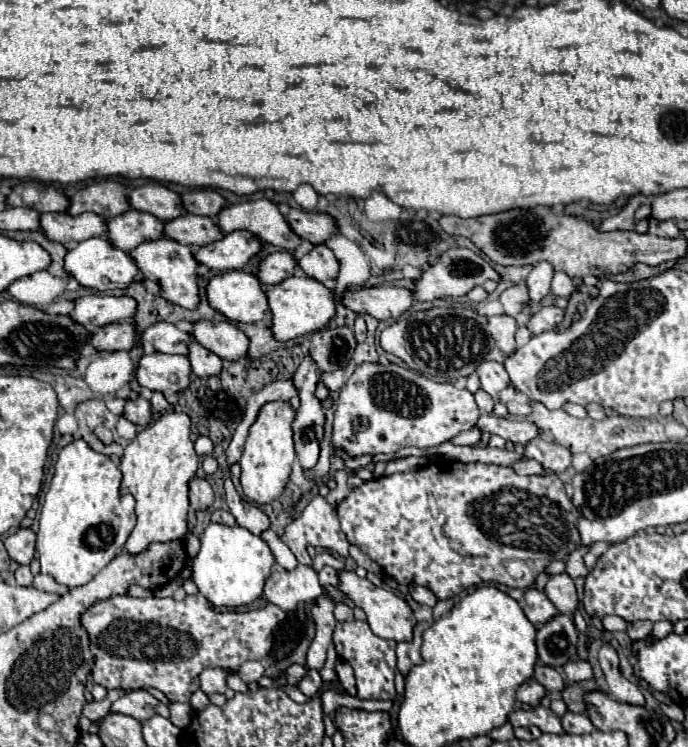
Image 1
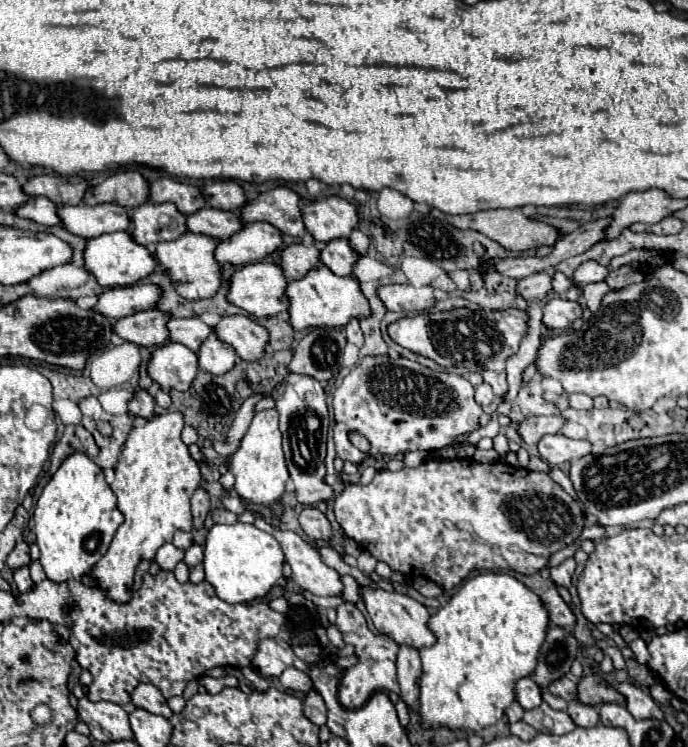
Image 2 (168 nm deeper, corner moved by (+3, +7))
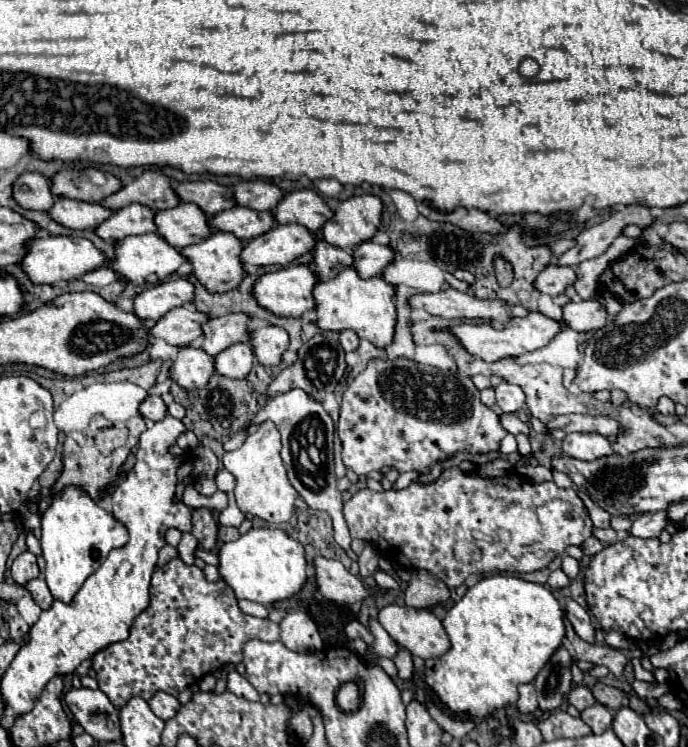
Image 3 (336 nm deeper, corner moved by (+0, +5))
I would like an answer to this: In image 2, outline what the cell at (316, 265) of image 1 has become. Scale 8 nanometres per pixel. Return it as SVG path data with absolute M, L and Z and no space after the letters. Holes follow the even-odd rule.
M347 239L331 241L321 249L321 263L337 275L351 275L359 257L361 255L351 247Z

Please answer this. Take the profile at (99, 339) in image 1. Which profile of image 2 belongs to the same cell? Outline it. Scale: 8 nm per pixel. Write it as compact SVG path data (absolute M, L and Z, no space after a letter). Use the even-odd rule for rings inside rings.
M147 309L115 323L115 333L141 347L159 347L169 341L169 315L161 309Z

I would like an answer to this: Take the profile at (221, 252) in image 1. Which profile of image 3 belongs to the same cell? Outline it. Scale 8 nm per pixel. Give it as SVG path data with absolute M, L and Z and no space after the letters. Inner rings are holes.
M274 225L264 235L244 243L240 261L250 265L288 265L314 247L312 233L302 225Z

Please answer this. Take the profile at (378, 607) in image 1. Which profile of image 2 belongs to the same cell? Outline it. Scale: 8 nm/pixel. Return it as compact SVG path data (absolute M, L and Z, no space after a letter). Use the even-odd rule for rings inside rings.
M363 589L363 601L367 607L367 613L371 615L375 627L391 637L397 645L409 645L413 649L423 649L423 647L431 647L437 637L433 635L433 631L427 627L429 621L429 611L415 599L411 599L409 595L401 595L401 593L389 593L383 589Z

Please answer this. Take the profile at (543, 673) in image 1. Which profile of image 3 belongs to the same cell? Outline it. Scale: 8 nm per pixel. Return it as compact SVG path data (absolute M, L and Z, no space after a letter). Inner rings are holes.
M576 685L576 687L568 693L568 703L574 705L578 711L582 711L582 709L594 705L596 699L594 699L594 695L592 695L590 689L586 689L586 687L582 687L582 685Z

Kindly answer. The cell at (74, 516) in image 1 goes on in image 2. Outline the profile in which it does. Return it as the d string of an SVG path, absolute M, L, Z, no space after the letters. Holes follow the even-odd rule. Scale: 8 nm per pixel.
M83 453L69 455L59 471L45 485L33 513L41 565L49 581L63 583L81 579L107 551L117 527L125 521L117 509L115 493L109 489L103 469Z

